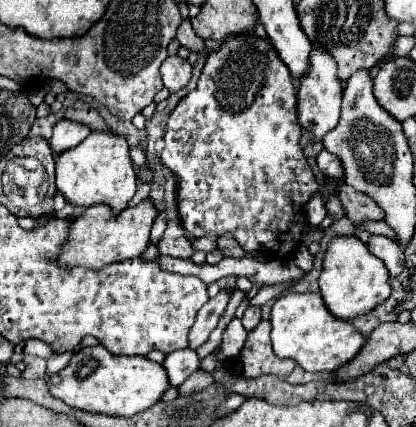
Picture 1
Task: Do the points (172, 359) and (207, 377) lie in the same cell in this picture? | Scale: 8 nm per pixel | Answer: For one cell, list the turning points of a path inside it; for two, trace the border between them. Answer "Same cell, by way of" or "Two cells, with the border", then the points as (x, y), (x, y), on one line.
Two cells, with the border (179, 387), (189, 376), (191, 376), (191, 374), (193, 374), (193, 372), (199, 371), (200, 369)

